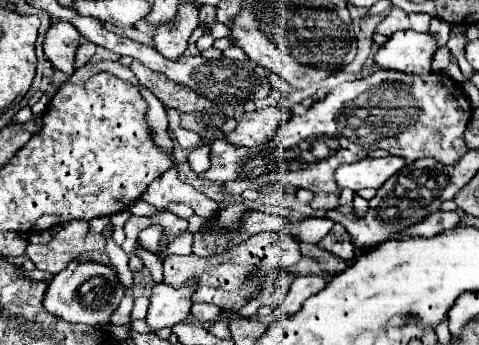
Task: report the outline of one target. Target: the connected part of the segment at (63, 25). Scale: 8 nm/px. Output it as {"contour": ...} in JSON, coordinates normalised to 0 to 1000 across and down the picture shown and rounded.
{"contour":[[[117,61],[104,72],[92,107],[92,159],[109,177],[113,200],[150,217],[154,212],[154,159],[167,130],[167,96],[142,61]]]}

